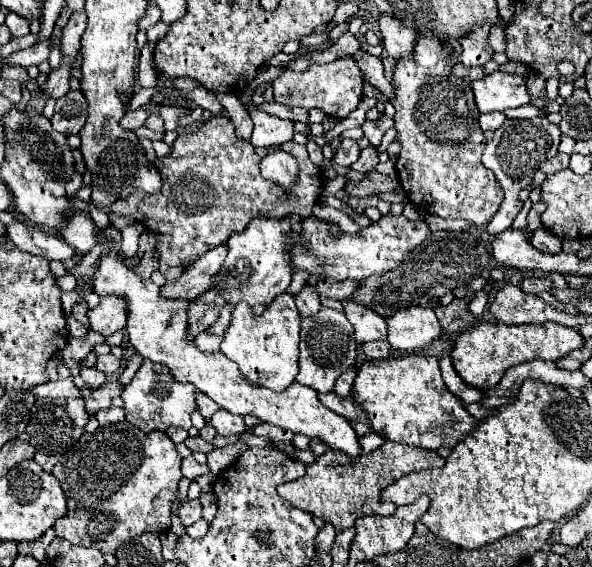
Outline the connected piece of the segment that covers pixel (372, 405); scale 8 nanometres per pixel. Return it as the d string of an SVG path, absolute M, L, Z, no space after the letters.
M404 355L396 359L366 361L356 369L352 401L366 413L374 433L402 445L424 449L440 449L446 445L452 449L452 445L462 441L474 425L478 425L464 409L462 401L446 389L436 357Z

